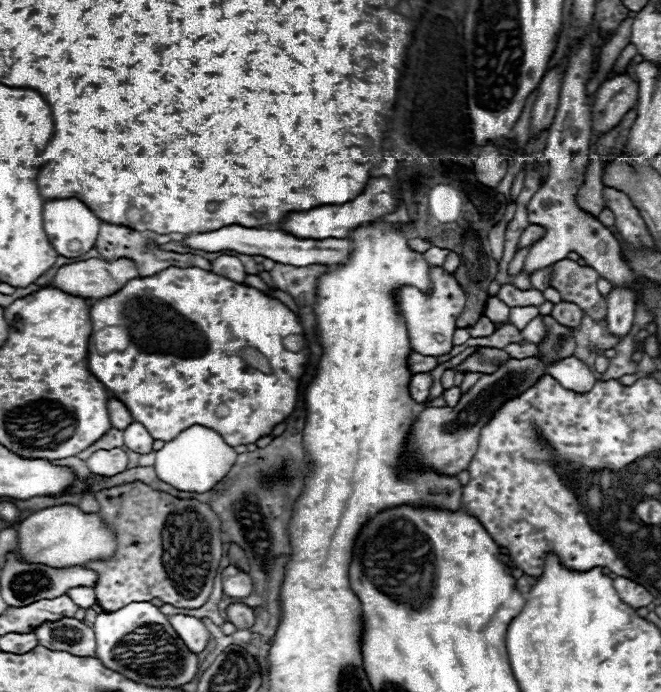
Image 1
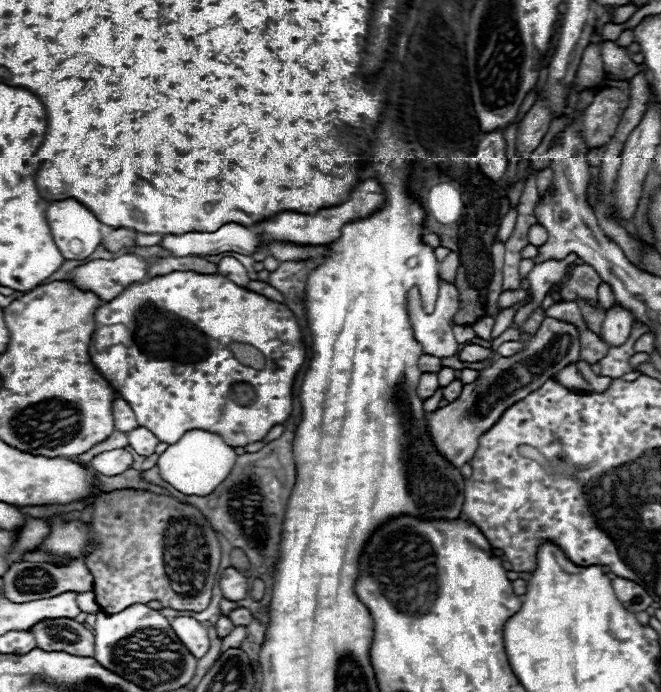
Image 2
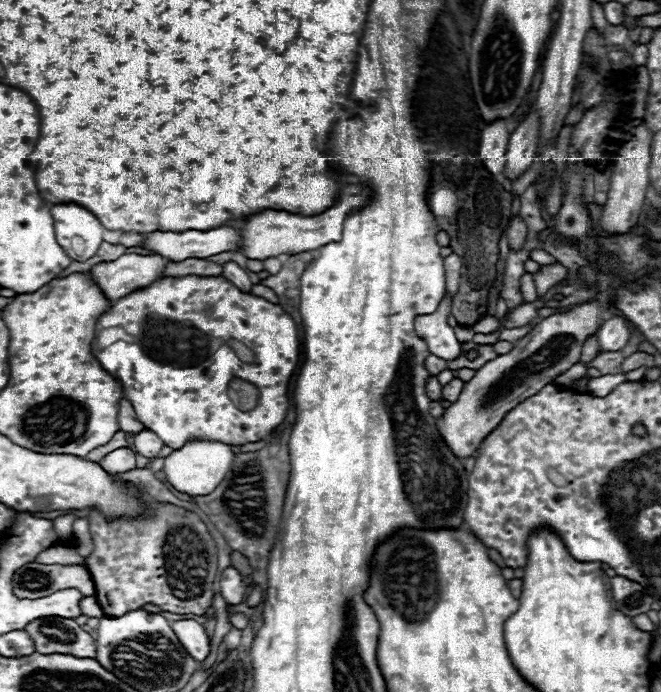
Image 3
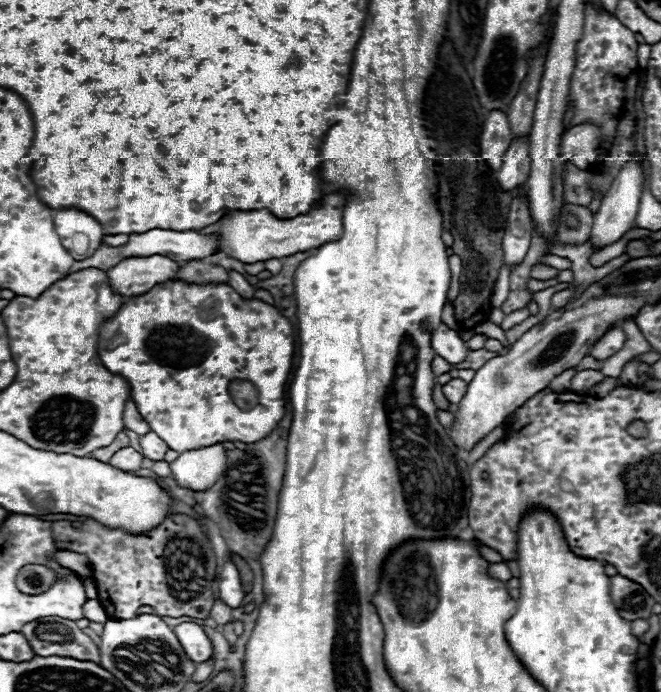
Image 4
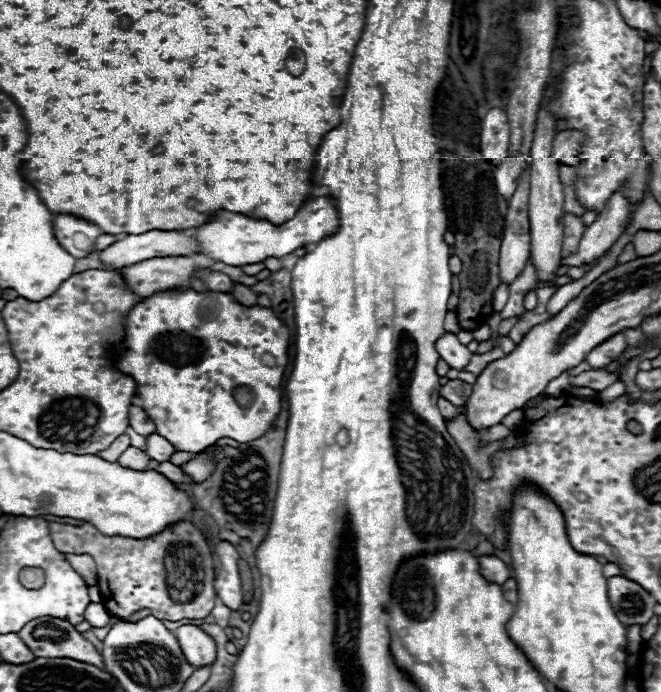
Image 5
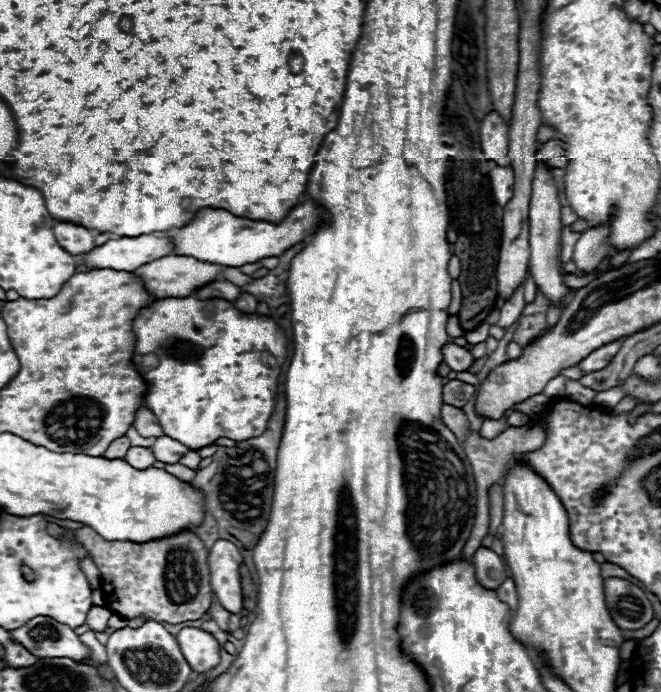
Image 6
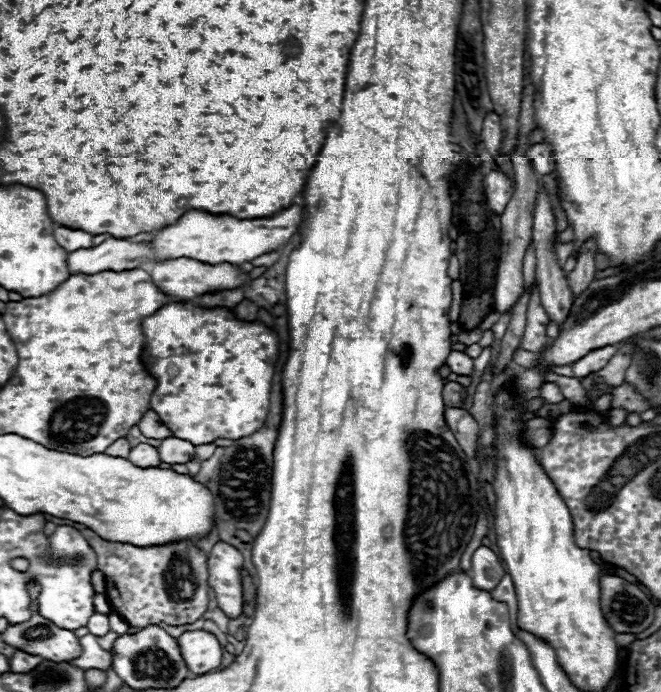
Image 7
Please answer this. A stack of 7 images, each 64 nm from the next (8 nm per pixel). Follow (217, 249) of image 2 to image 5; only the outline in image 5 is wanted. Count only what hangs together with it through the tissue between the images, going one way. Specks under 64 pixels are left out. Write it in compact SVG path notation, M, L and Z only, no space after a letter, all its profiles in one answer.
M150 230L136 236L122 236L118 242L100 250L100 262L114 270L120 270L150 258L192 256L196 252L198 244L188 234Z

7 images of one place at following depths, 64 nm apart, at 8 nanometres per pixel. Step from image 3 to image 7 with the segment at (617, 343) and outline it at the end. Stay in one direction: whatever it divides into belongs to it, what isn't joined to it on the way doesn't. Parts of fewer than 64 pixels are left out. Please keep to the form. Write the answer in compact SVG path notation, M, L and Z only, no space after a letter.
M612 344L612 346L604 346L604 348L598 348L598 350L588 352L586 356L582 356L574 364L570 364L572 366L572 372L574 372L574 378L582 380L582 378L586 378L592 372L602 370L608 364L608 360L616 354L616 350L618 350L618 346Z

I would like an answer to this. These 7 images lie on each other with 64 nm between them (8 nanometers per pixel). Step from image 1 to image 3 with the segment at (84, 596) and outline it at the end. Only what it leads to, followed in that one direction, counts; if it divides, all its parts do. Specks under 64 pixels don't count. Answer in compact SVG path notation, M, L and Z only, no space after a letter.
M88 596L82 598L80 608L82 608L82 614L88 616L88 618L102 618L104 616L104 612L102 612L102 608L100 608L96 598L88 598Z

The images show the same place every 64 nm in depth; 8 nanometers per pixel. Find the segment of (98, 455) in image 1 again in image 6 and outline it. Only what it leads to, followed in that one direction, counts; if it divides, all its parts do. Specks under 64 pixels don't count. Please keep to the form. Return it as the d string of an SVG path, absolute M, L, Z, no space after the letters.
M132 446L124 460L130 464L130 466L136 466L138 470L144 470L144 468L150 468L154 462L156 462L156 456L152 452L152 448L144 448L144 446Z

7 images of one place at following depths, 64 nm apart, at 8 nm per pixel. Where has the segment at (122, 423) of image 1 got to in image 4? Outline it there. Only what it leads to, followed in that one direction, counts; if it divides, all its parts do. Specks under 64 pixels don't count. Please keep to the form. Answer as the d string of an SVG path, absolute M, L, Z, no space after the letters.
M128 400L128 402L126 402L126 408L124 408L124 426L126 426L128 430L140 434L140 436L144 436L144 434L150 432L148 422L140 416L140 412L138 412L138 408L136 408L136 404L134 404L132 400Z

